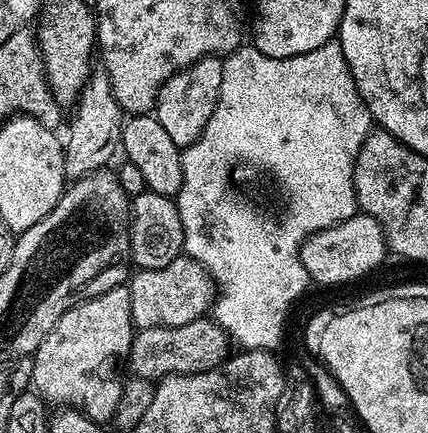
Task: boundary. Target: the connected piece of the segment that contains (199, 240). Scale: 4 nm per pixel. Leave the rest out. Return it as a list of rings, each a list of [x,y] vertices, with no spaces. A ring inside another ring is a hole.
[[[334,40],[315,48],[315,52],[307,52],[303,56],[291,56],[290,58],[272,58],[263,56],[252,44],[242,44],[228,55],[223,61],[223,84],[219,88],[219,100],[215,104],[215,112],[211,112],[211,120],[207,120],[207,128],[203,128],[203,136],[195,140],[195,144],[184,147],[181,151],[183,160],[183,188],[179,188],[176,196],[177,207],[179,208],[179,218],[183,220],[183,236],[185,237],[184,253],[188,257],[194,258],[201,267],[211,275],[217,284],[218,295],[213,303],[211,317],[214,322],[219,323],[225,333],[229,335],[234,343],[242,351],[247,350],[270,350],[276,351],[276,346],[281,342],[281,333],[285,330],[285,317],[289,314],[289,309],[293,306],[293,301],[311,286],[311,279],[307,268],[301,259],[301,243],[310,234],[316,234],[318,230],[326,230],[336,226],[338,222],[345,222],[352,214],[358,213],[359,207],[355,196],[355,180],[353,179],[353,165],[359,156],[361,145],[365,143],[365,138],[374,129],[375,123],[367,104],[359,96],[357,86],[353,83],[353,77],[349,71],[347,60],[343,56],[341,43]],[[233,162],[255,162],[255,168],[251,168],[251,178],[259,178],[259,174],[267,176],[271,180],[273,192],[281,198],[281,210],[287,206],[287,210],[280,216],[273,216],[269,210],[269,202],[265,200],[265,190],[257,184],[251,186],[251,204],[243,206],[235,204],[234,199],[228,199],[224,190],[221,166]],[[283,220],[283,228],[278,228],[277,221]]]

